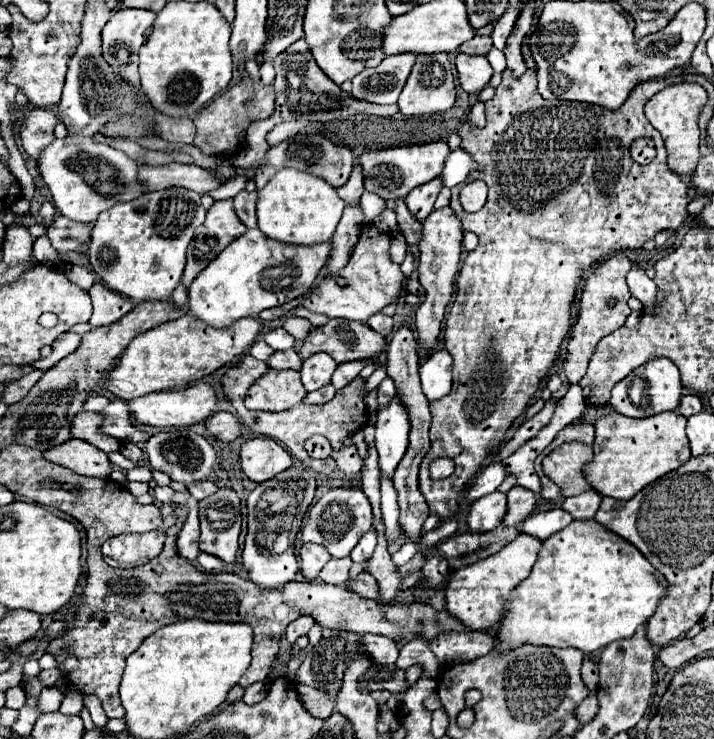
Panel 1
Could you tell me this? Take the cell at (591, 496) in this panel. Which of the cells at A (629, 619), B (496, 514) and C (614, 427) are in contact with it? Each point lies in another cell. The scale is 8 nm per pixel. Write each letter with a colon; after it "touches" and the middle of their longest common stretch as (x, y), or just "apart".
A: touches (583, 519)
B: apart
C: touches (597, 491)

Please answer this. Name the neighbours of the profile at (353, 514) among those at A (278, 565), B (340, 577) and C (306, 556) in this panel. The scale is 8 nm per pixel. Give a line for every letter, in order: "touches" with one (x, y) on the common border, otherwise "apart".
A: touches (303, 522)
B: touches (340, 558)
C: touches (321, 544)

